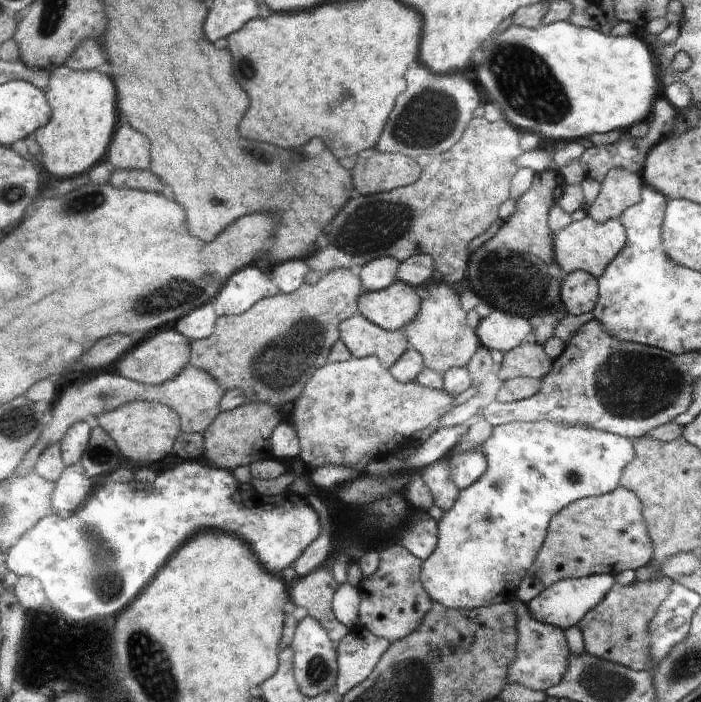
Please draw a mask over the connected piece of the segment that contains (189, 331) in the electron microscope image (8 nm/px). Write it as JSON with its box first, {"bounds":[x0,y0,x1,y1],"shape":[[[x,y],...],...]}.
{"bounds":[174,303,217,341],"shape":[[[213,303],[205,304],[176,323],[174,328],[191,341],[210,338],[214,332],[217,316]]]}

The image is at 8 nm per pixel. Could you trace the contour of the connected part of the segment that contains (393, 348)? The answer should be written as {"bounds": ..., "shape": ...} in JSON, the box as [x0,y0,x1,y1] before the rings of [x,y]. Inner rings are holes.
{"bounds":[340,313,410,369],"shape":[[[360,313],[347,318],[340,326],[340,340],[356,358],[375,356],[389,369],[410,348],[402,329],[386,330]]]}

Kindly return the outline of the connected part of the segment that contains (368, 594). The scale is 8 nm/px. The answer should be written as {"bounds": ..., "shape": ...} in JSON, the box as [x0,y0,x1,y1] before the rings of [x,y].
{"bounds":[357,545,433,644],"shape":[[[392,545],[381,549],[378,568],[370,578],[364,576],[357,587],[361,594],[360,624],[372,634],[389,639],[391,644],[418,629],[433,606],[433,599],[421,580],[422,563],[405,547]]]}

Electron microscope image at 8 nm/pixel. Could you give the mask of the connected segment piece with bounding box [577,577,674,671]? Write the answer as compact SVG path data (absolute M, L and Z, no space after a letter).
M662 577L654 582L636 580L626 586L614 585L605 600L600 601L597 608L590 610L577 624L582 632L586 652L593 658L598 658L600 663L612 662L635 671L649 671L654 662L650 620L654 616L654 610L668 596L672 584L672 579Z

